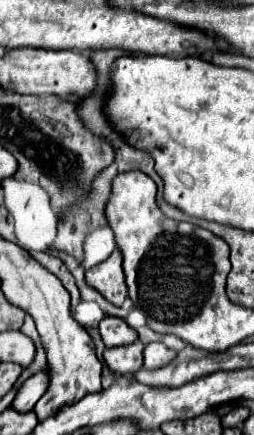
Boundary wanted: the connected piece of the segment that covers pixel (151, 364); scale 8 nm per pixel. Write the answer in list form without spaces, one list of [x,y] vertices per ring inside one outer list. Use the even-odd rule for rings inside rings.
[[[149,343],[145,345],[145,369],[159,369],[163,365],[169,365],[175,359],[175,351],[167,349],[163,343]]]

